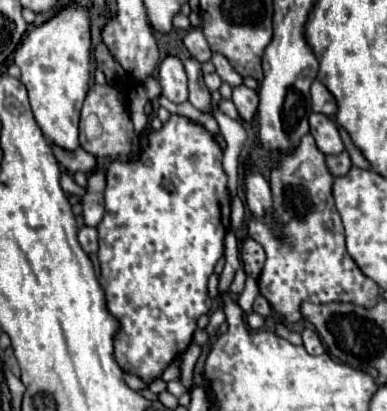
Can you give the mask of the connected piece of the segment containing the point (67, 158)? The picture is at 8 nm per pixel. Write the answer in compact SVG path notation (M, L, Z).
M51 144L53 148L53 154L57 158L57 162L69 172L69 174L75 174L75 172L85 172L85 174L91 174L97 166L97 160L93 154L89 154L87 150L83 150L81 146L75 150L75 152L67 152L55 144Z

